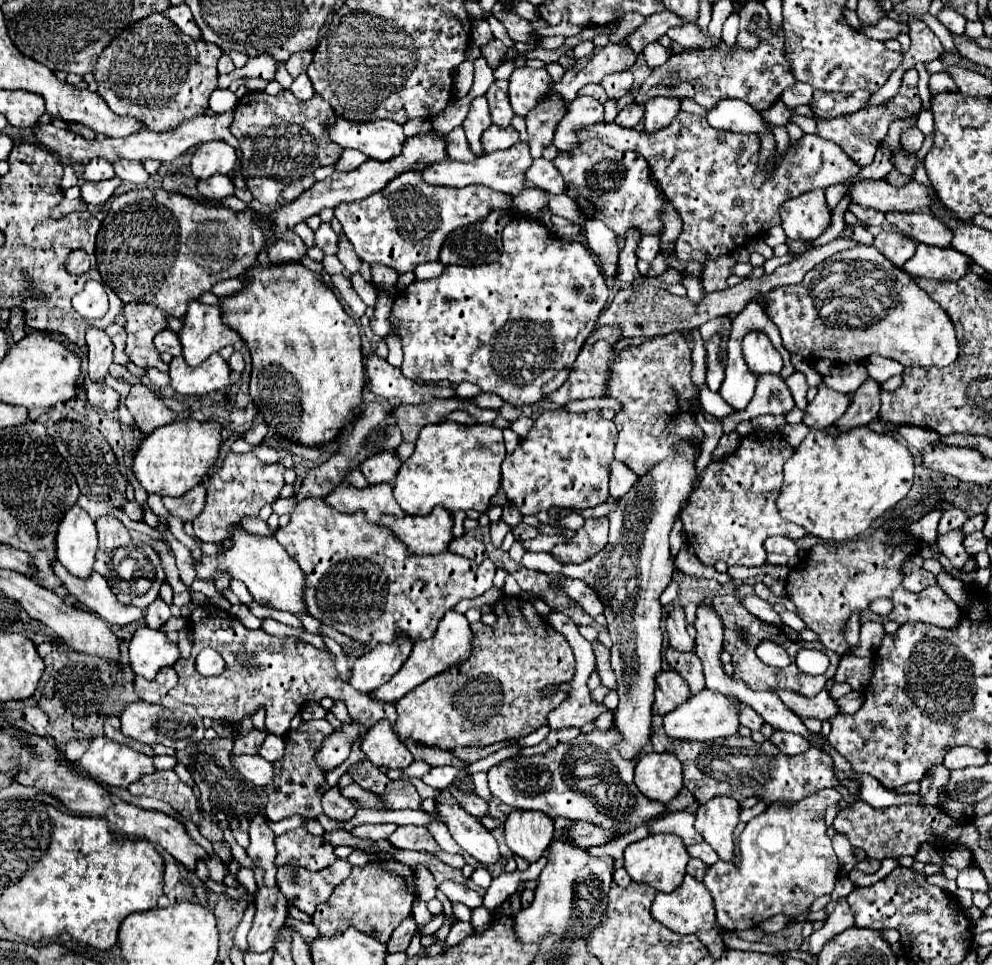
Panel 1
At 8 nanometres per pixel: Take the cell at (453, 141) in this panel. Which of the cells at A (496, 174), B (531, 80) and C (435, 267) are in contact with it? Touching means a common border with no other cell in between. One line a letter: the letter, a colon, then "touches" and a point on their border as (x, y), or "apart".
A: touches (461, 160)
B: apart
C: apart

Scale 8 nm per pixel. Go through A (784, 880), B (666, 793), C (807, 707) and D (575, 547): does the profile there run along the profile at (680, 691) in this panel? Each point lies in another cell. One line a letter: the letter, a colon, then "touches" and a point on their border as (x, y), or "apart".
A: apart
B: apart
C: apart
D: apart

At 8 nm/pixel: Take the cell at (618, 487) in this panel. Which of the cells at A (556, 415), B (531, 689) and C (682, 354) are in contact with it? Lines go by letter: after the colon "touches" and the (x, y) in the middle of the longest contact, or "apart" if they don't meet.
A: touches (608, 479)
B: apart
C: touches (627, 465)

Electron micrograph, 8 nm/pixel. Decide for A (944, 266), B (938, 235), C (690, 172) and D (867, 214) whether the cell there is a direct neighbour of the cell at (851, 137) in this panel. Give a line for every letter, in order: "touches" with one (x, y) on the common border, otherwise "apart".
A: apart
B: apart
C: touches (840, 148)
D: apart

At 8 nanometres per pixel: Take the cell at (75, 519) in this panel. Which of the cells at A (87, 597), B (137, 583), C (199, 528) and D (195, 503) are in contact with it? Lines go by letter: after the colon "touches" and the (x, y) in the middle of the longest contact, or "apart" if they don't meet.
A: touches (71, 572)
B: touches (97, 544)
C: apart
D: apart

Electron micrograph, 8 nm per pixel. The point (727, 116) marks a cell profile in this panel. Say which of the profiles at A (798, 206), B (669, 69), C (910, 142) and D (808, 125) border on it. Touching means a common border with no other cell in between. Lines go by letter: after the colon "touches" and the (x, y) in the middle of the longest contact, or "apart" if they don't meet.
A: apart
B: touches (735, 98)
C: apart
D: apart

